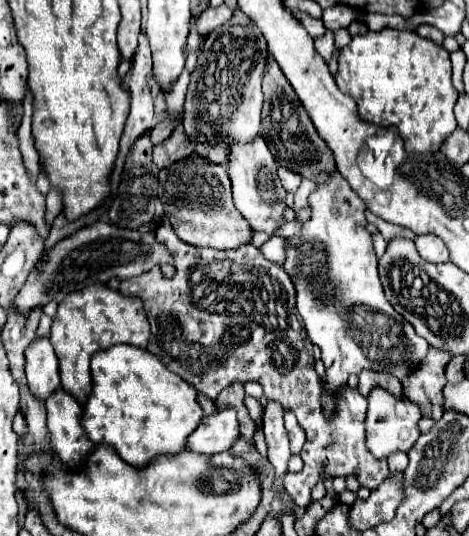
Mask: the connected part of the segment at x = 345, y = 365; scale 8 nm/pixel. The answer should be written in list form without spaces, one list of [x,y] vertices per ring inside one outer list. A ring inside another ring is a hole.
[[[319,176],[317,192],[311,196],[311,218],[303,224],[301,234],[291,238],[291,248],[287,252],[285,270],[293,278],[297,288],[297,312],[305,322],[305,330],[309,330],[309,340],[321,348],[325,362],[325,384],[327,396],[323,398],[323,410],[333,410],[331,392],[347,382],[349,374],[359,374],[363,368],[373,368],[381,372],[395,374],[399,380],[407,378],[423,358],[427,356],[429,344],[419,340],[415,328],[403,320],[401,330],[393,332],[393,326],[399,326],[399,314],[391,308],[385,298],[377,256],[373,250],[373,242],[365,226],[365,204],[351,190],[345,178],[341,176]],[[325,270],[325,276],[323,276]],[[311,276],[321,276],[319,280]],[[355,308],[367,308],[375,314],[383,314],[381,330],[363,330],[351,328],[351,314]],[[393,358],[393,360],[391,360]]]

